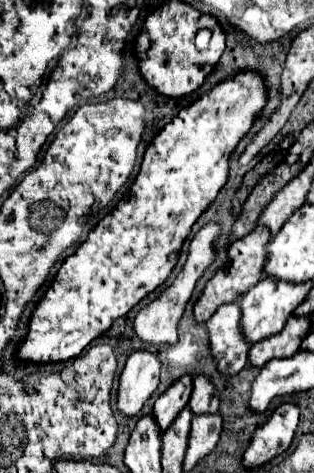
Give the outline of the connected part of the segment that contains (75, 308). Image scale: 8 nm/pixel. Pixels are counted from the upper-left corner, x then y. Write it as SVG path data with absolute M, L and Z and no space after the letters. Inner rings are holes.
M245 70L221 80L213 90L181 108L181 112L151 140L149 148L145 150L143 168L131 186L129 200L119 202L117 208L105 216L93 232L89 232L87 240L77 248L77 252L71 254L59 268L57 278L31 316L29 334L17 352L19 360L45 364L79 356L91 340L109 330L117 318L125 316L135 304L139 304L169 278L191 226L213 204L219 190L227 184L229 158L239 140L259 118L259 112L265 108L267 100L269 96L263 76Z

